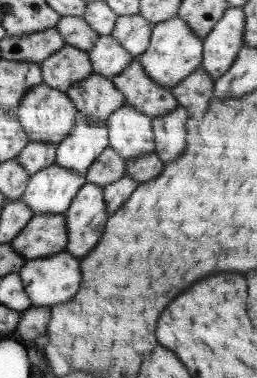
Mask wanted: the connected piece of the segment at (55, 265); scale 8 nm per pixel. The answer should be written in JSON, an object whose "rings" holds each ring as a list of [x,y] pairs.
{"rings":[[[67,250],[47,258],[27,260],[18,273],[23,283],[23,290],[29,296],[32,306],[53,308],[59,304],[65,304],[75,296],[75,292],[79,290],[79,282],[81,282],[79,259],[69,254]]]}

